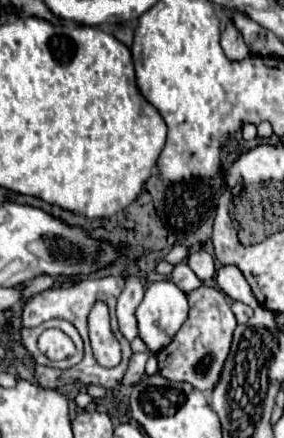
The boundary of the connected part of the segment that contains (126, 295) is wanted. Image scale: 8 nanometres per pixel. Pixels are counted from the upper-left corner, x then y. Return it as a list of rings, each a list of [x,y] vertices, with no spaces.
[[[130,275],[126,279],[126,287],[122,291],[122,295],[118,297],[118,305],[116,305],[116,317],[118,317],[118,327],[120,333],[132,341],[138,335],[136,329],[136,319],[134,319],[134,311],[140,305],[144,297],[144,285],[140,283],[140,279],[136,275]]]

